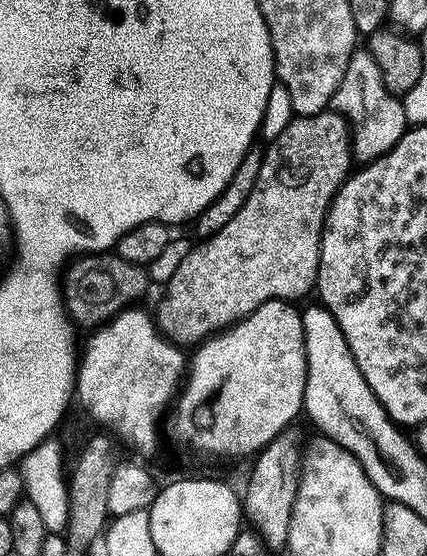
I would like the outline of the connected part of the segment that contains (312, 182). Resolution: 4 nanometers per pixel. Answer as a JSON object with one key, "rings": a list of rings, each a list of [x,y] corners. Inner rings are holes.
{"rings":[[[335,112],[305,118],[297,116],[282,136],[271,139],[269,146],[272,147],[264,154],[252,195],[213,238],[206,239],[197,250],[190,251],[181,260],[176,275],[168,282],[168,295],[154,310],[154,321],[160,333],[181,348],[195,348],[212,335],[231,330],[242,319],[258,312],[262,304],[297,300],[317,289],[328,209],[354,170],[352,127]]]}

